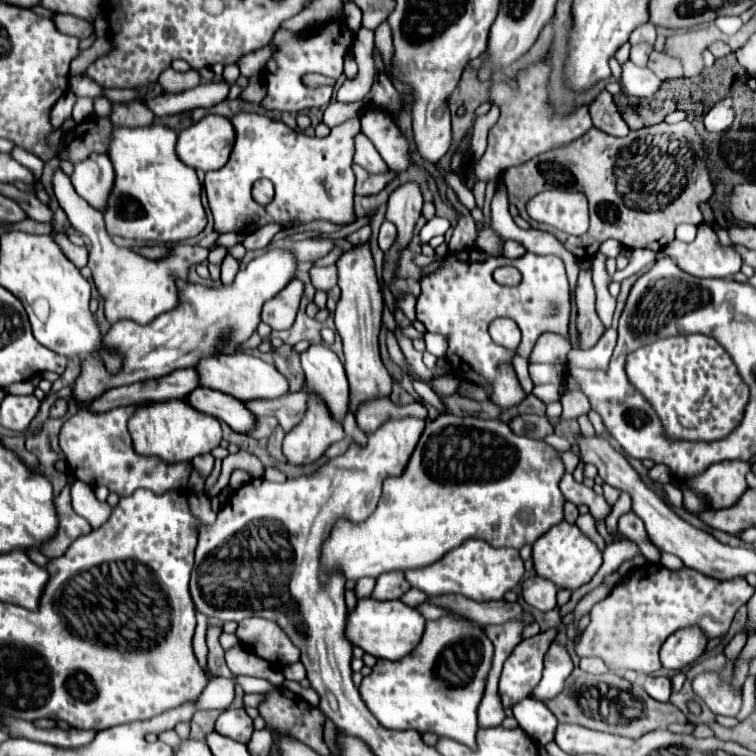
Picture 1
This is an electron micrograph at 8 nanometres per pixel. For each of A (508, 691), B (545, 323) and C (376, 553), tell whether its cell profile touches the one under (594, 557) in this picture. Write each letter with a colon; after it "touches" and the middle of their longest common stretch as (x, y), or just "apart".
A: apart
B: apart
C: touches (548, 530)

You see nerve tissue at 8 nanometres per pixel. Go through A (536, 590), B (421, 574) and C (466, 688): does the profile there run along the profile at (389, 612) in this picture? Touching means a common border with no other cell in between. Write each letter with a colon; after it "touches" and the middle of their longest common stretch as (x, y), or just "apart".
A: apart
B: apart
C: touches (407, 653)

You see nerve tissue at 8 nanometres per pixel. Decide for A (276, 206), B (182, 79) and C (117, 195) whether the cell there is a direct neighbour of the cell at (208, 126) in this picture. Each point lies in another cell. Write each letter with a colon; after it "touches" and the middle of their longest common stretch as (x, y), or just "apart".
A: touches (230, 150)
B: apart
C: touches (178, 156)

